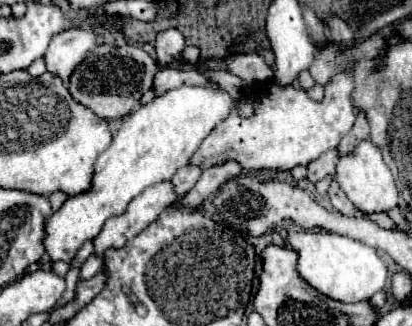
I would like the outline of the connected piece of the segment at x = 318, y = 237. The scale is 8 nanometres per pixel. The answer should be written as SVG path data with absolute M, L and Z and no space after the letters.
M295 231L289 235L291 249L297 251L297 273L329 299L343 303L359 303L371 299L383 289L387 267L377 251L361 241L325 231Z

